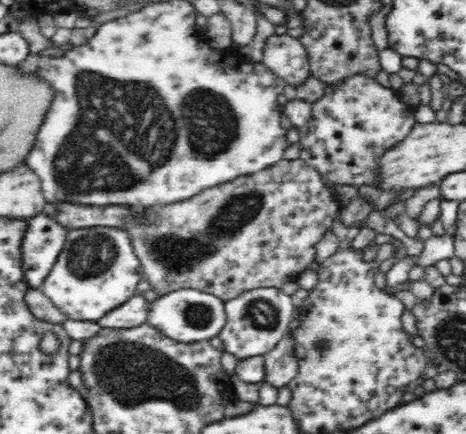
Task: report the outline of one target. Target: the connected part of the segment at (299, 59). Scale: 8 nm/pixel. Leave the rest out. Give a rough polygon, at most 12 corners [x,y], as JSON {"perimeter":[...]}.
{"perimeter":[[273,34],[260,46],[262,62],[288,84],[309,75],[300,40]]}

